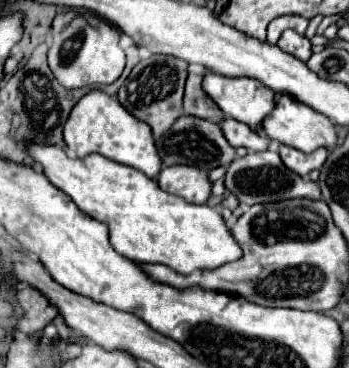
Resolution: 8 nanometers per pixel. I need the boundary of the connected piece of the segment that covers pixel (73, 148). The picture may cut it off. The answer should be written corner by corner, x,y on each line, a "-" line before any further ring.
93,90
85,94
75,104
75,108
69,114
63,134
65,134
69,154
75,154
77,158
85,158
89,154
101,154
113,162
133,166
141,170
143,174
147,174
149,178
157,178
157,172
161,172
161,158
157,154
149,124
131,116
119,104
117,98
107,96
101,90

